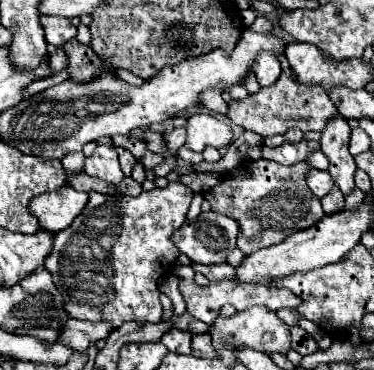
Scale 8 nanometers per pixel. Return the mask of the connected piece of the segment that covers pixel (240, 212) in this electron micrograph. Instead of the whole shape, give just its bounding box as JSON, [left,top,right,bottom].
[203,161,325,255]

